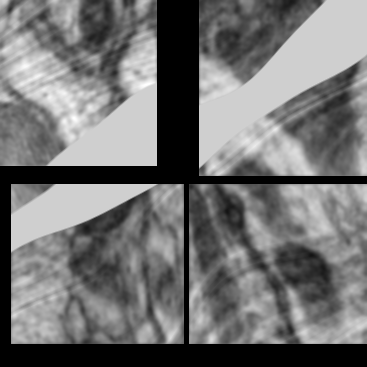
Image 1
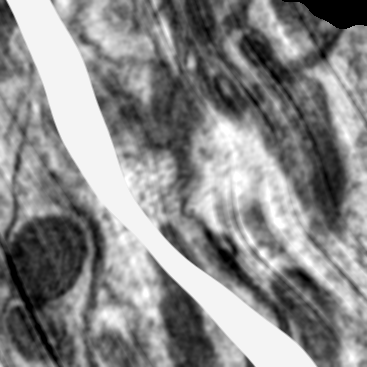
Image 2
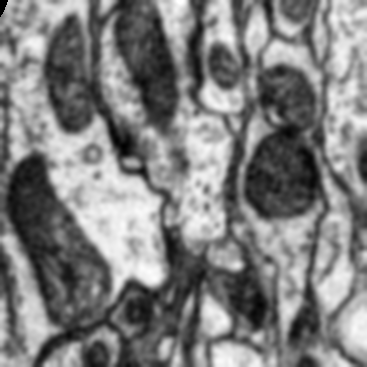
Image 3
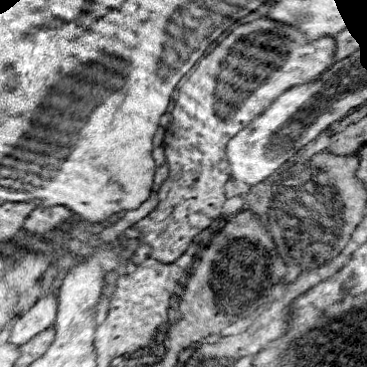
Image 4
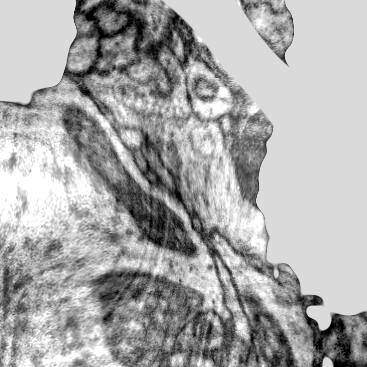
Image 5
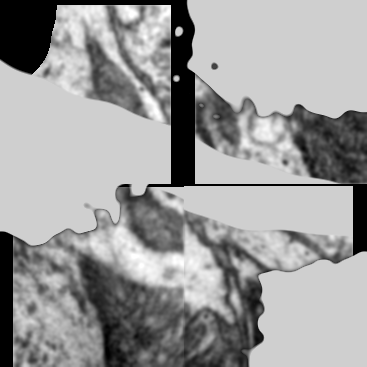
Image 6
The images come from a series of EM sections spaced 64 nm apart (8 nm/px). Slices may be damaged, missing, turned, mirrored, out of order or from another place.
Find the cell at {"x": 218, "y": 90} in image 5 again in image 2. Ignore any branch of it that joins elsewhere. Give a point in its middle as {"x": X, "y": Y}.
{"x": 111, "y": 327}

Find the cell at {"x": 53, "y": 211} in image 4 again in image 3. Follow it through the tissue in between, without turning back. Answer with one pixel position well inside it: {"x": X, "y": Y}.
{"x": 130, "y": 316}

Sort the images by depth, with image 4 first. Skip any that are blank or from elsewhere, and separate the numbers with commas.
4, 3, 2, 1, 6, 5

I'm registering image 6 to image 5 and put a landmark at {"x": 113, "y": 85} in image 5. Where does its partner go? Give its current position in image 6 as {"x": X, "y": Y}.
{"x": 152, "y": 54}

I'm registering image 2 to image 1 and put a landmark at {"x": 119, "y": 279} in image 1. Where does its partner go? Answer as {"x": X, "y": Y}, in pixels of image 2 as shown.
{"x": 54, "y": 340}

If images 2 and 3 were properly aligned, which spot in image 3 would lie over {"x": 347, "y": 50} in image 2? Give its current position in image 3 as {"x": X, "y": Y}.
{"x": 22, "y": 360}

